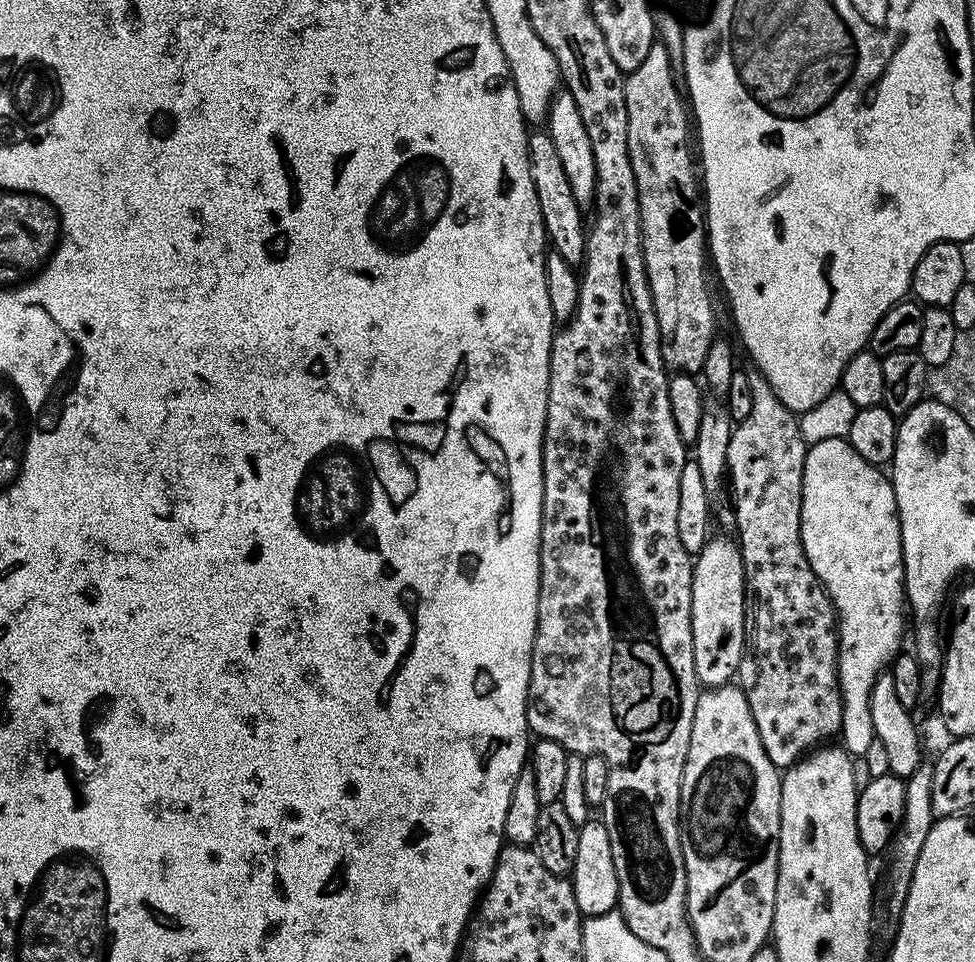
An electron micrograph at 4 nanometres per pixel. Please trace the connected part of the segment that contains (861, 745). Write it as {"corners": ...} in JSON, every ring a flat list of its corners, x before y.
{"corners":[[830,438,826,442,818,442,809,447,806,454,806,466,804,467,804,481,802,482,802,546,806,550,806,558,810,562,814,574,820,580,822,587,828,591,828,597,832,600,832,607,836,609,840,638,840,653,836,663,836,673,840,679,840,697,842,698,842,726,838,736,839,739,844,739,842,741,844,751,853,758,863,758,866,750,870,750,870,742,876,740,874,718,870,718,870,694,874,688,874,682,891,665,893,658,901,651,900,639,904,636,904,612,906,616,904,555,902,554,902,542,900,541,900,516,896,513,896,495,892,489,891,479,885,473,883,476,880,472,883,471,877,465,866,462,866,458,862,458,862,454,858,454,858,450,854,450,854,446,850,446,847,439]]}

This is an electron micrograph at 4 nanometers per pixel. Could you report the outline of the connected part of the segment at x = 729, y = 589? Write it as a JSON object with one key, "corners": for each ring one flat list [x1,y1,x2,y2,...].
{"corners":[[724,534,713,535,704,544,692,566,692,649,696,679,704,688,720,688,739,673,744,653,744,563,740,545]]}

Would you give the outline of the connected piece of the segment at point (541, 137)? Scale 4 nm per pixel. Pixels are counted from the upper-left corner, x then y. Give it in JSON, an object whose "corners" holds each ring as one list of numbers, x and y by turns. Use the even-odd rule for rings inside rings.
{"corners":[[532,130,527,133,528,166,533,182,534,194,537,195,538,210,542,210,544,234,551,251,562,254,562,258,573,266,581,263,586,239,586,224,580,218,582,205,574,198,570,190,570,178,566,178,566,169,558,159,558,150,550,142,547,131]]}

